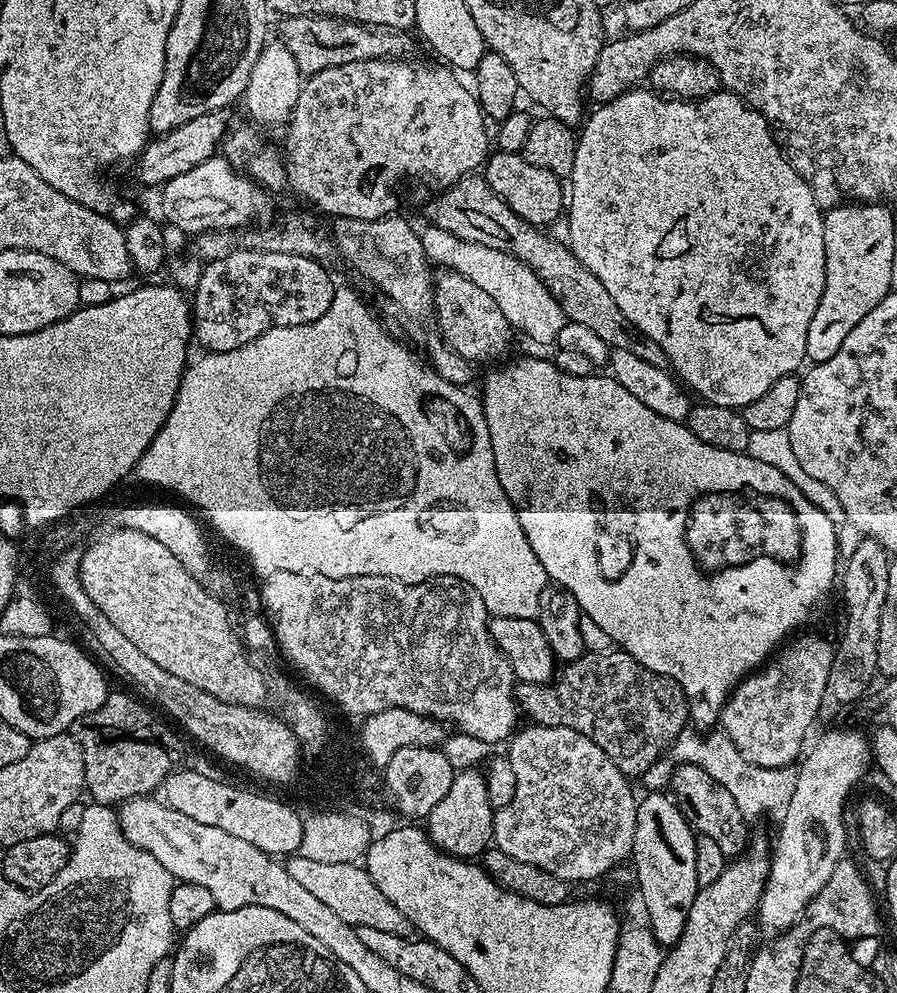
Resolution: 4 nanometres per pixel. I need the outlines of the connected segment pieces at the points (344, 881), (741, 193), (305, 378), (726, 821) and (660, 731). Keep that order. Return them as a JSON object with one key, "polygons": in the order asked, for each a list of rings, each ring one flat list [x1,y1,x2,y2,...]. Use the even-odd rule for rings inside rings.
{"polygons":[[[299,854,289,855,286,867,309,894,314,894,314,898,319,898,327,908,334,910,334,914,338,914,338,918,342,918,342,922,351,924,353,928,383,930,385,934,405,938,413,935,414,925,408,921,406,914,402,914,402,910,398,910,398,906,394,906,394,902,390,902,390,898,386,898,386,894,382,894,382,890,378,890,367,867,356,862,317,862]],[[637,86,630,92,623,92,621,96,614,98,609,104,599,105,595,110,597,112,593,116,591,113,583,121,582,127,578,132,576,153,574,154,574,170,570,177,572,188,570,184,570,195,566,200,567,247,571,248,573,254,578,258,578,262,582,262,582,266,586,266,586,270,590,270,590,274,594,274,594,278,598,278,598,282,602,282,602,286,606,286,607,292,610,293,610,298,614,298,614,302,618,302,618,310,622,314,626,314,626,318,630,318,630,322,634,322,634,326,638,326,638,330,642,330,642,334,646,334,646,338,650,338,654,342,658,342,658,346,662,346,671,371,693,393,696,391,700,395,699,399,701,401,743,410,750,402,754,402,754,398,758,398,764,391,770,390,770,386,774,386,774,382,778,382,778,378,786,378,799,373,801,371,800,363,805,363,806,330,810,330,810,318,814,318,814,310,818,310,818,302,822,302,822,290,826,286,824,212,818,206,818,202,814,202,814,194,810,194,810,186,806,186,806,182,800,177,798,170,794,170,794,166,790,166,790,162,784,157,784,151,776,143,776,138,772,134,772,127,768,124,768,119,758,110,751,108,741,96,735,96,733,92,721,90,709,96,703,96,701,100,681,100,679,98,665,98,647,87]],[[337,287,333,294,333,302,330,303,330,308,326,310,326,314,318,318,317,321,310,322,308,325,300,326,286,326,285,328,270,328,258,338,254,338,252,342,247,342,244,345,244,370,240,366,240,362,236,360,236,354,234,350,226,350,224,353,209,352,205,351,202,356,196,360,193,359,191,363,187,365,184,376,180,380,180,389,176,395,176,401,174,406,170,410,170,414,166,418,166,422,158,430,158,434,154,438,154,442,150,442,150,446,142,454,142,458,137,462,134,469,135,479,145,480,148,484,153,484,156,488,165,488,168,492,177,492,184,500,189,500,193,504,193,509,201,508,204,511,204,516,209,520,210,523,216,527,216,532,225,540,228,544,233,544,240,552,245,552,246,555,252,559,252,568,260,575,260,578,267,578,273,576,276,572,313,572,314,574,322,574,326,578,354,578,355,576,385,576,386,578,394,578,400,580,404,584,420,584,423,580,435,580,438,576,457,576,460,580,466,581,470,586,474,586,474,590,478,590,478,594,485,602,488,603,488,610,492,616,501,616,502,618,530,618,531,620,536,619,538,614,538,598,542,594,542,590,549,587,550,581,546,570,542,570,542,562,538,562,538,557,534,555,534,550,530,550,530,542,526,538,526,534,522,530,522,522,518,522,518,514,516,513,516,507,510,502,510,498,506,498,506,494,502,490,502,482,498,482,498,470,494,466,494,450,490,446,490,430,486,430,486,418,484,417,484,406,479,395,473,394,467,387,458,384,448,384,444,387,444,400,438,398,438,400,432,400,432,392,442,392,440,386,436,384,430,384,428,382,428,371,429,369,424,365,422,366,419,362,419,358,408,349,403,348,374,317,368,313,366,305,360,301,360,296,352,288],[430,402,436,402,440,410,432,412,428,410,426,406,430,406],[466,488,466,494,486,494,490,500,490,504,484,504,484,508,490,508,488,514,484,514,486,518,486,530,484,534,480,530,476,530,466,542,462,542,462,546,430,546,430,544,444,544,442,538,434,538,432,532,424,534,420,528,418,528,418,514,422,512,422,508,426,504,430,504,432,500,436,498,460,498,460,490]],[[699,764,675,765,672,769,670,792,684,812,693,832,711,838,721,848,725,858,735,858,743,854,750,843,749,821,734,802,733,795,720,782,716,782]],[[623,650,585,651,577,660,565,663,558,675,546,684,517,683,516,703,519,711,529,716,532,724,578,730,578,734,590,738,590,742,598,745,611,758,614,766,618,766,618,770,629,778,640,778,669,751,679,732,690,724,688,699,682,686,674,682,674,678,666,678,666,674,658,674,642,666]]]}

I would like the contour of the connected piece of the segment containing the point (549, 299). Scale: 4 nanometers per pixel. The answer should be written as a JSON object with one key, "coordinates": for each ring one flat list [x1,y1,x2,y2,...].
{"coordinates":[[429,223,428,228,420,228,418,235,422,242,422,250,428,255,433,265,444,270,451,270,470,278,474,286,486,290,494,302,498,302,498,310,506,314,506,322,511,324,517,333,529,336,536,344,549,344,555,341,558,330,562,330,566,317,562,306,550,294,550,290,536,277,534,270,513,256,511,252,499,252,490,246,478,242,459,240,454,234,442,230,437,224]]}

